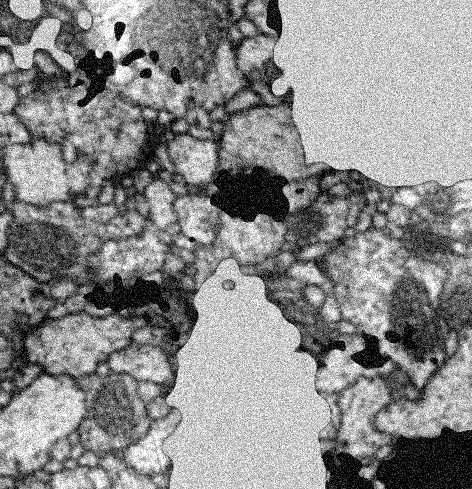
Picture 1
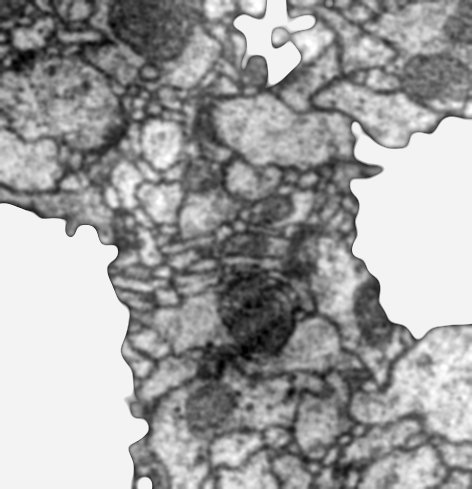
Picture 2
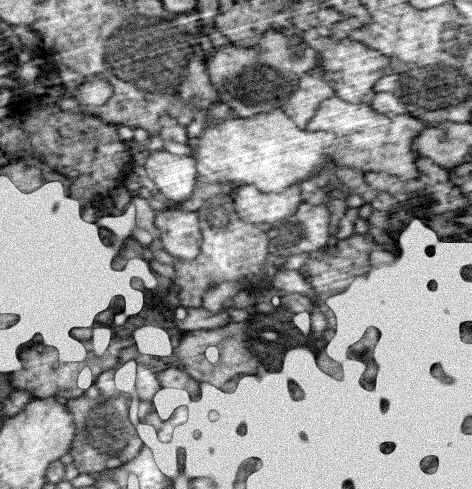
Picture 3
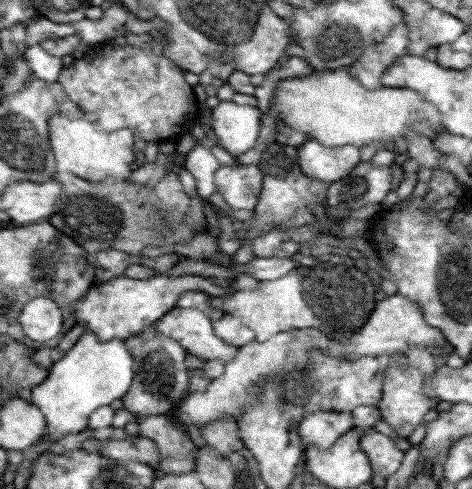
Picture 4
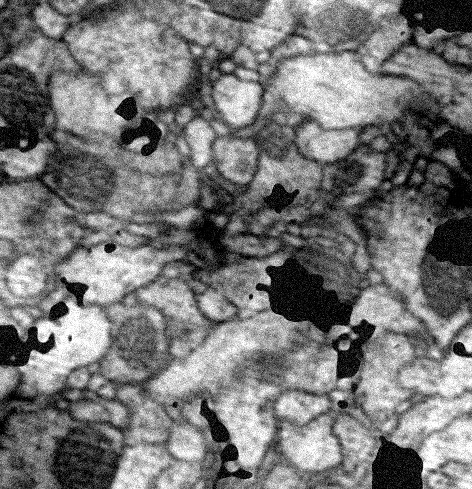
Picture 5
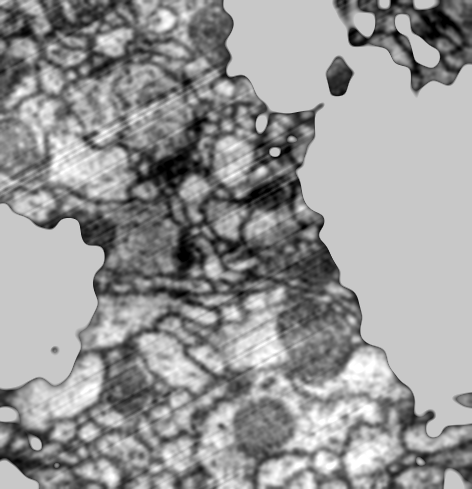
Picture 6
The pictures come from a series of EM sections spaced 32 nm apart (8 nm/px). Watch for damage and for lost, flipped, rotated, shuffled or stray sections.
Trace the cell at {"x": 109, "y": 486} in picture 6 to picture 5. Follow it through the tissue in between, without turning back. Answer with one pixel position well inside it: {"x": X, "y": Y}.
{"x": 113, "y": 413}

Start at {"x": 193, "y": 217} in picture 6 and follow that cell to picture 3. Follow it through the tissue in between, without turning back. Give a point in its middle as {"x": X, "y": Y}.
{"x": 141, "y": 217}

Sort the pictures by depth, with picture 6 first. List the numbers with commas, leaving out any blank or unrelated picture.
6, 2, 4, 5, 1, 3

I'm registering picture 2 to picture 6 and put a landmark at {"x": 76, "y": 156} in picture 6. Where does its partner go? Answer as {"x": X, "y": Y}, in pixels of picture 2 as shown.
{"x": 5, "y": 151}

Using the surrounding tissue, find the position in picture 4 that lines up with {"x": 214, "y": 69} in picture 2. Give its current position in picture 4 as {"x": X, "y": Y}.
{"x": 285, "y": 53}

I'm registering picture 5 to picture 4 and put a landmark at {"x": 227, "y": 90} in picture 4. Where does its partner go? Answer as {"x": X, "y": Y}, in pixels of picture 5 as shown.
{"x": 231, "y": 65}

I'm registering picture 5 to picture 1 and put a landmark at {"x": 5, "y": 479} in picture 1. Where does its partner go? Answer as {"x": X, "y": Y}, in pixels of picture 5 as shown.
{"x": 22, "y": 402}

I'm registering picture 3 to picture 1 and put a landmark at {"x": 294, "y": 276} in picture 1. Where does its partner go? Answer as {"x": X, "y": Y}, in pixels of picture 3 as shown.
{"x": 279, "y": 287}

